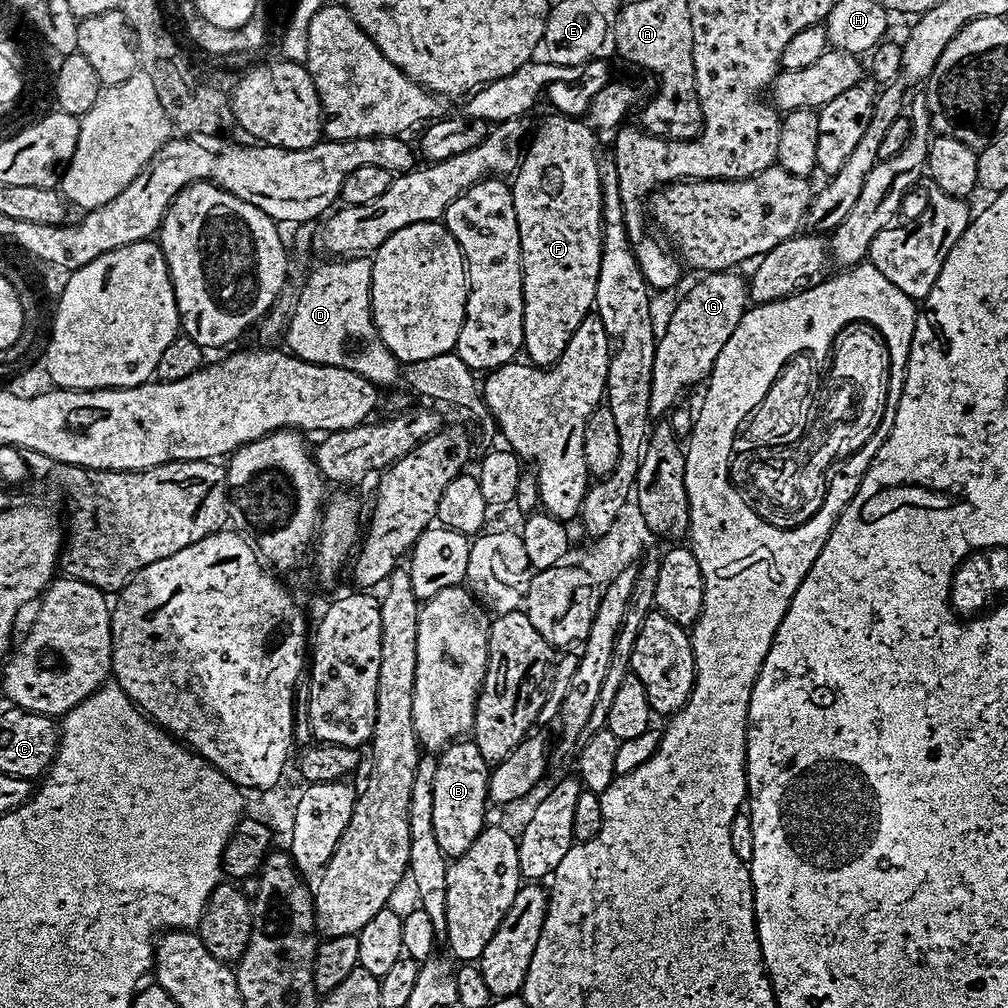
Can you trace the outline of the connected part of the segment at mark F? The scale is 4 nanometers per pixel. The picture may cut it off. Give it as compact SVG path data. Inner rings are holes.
M552 114L549 120L541 122L537 132L535 129L534 135L527 145L524 159L520 162L520 169L514 173L514 179L510 184L514 198L514 214L518 218L520 265L524 267L524 347L522 352L538 368L551 368L553 364L558 362L558 358L562 358L562 354L566 350L566 342L570 342L574 330L578 330L581 322L593 311L596 302L598 262L602 254L602 230L600 229L602 190L600 189L600 156L598 151L596 152L596 137L598 137L597 133L583 119Z

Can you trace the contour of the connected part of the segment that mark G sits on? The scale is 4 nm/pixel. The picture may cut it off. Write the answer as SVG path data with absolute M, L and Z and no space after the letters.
M732 270L709 272L684 296L684 301L672 312L664 332L659 333L654 354L654 366L650 378L650 406L648 415L660 418L684 396L687 388L695 384L703 385L712 373L726 338L734 334L738 322L750 304L750 288L740 276Z

